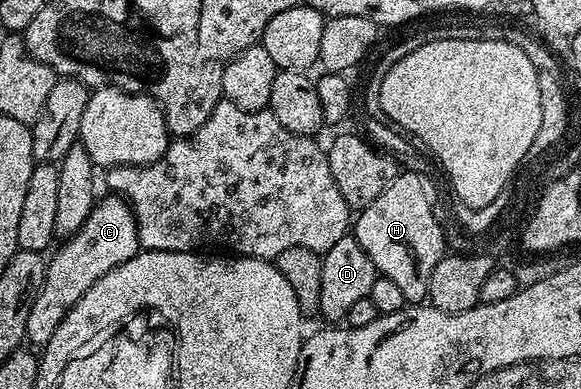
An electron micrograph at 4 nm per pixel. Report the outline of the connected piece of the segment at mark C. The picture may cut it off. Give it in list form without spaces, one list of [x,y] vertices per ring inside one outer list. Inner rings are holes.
[[[114,193],[106,197],[108,199],[100,198],[96,202],[89,217],[85,217],[85,225],[81,225],[77,233],[66,236],[60,242],[63,244],[50,252],[41,293],[37,293],[33,309],[29,309],[26,342],[32,348],[42,349],[49,337],[53,337],[57,325],[65,321],[65,313],[69,313],[69,309],[73,309],[73,305],[77,305],[77,301],[81,301],[85,293],[93,289],[93,285],[97,285],[105,273],[109,273],[109,269],[122,267],[125,261],[129,261],[129,257],[138,255],[141,250],[131,204]]]

